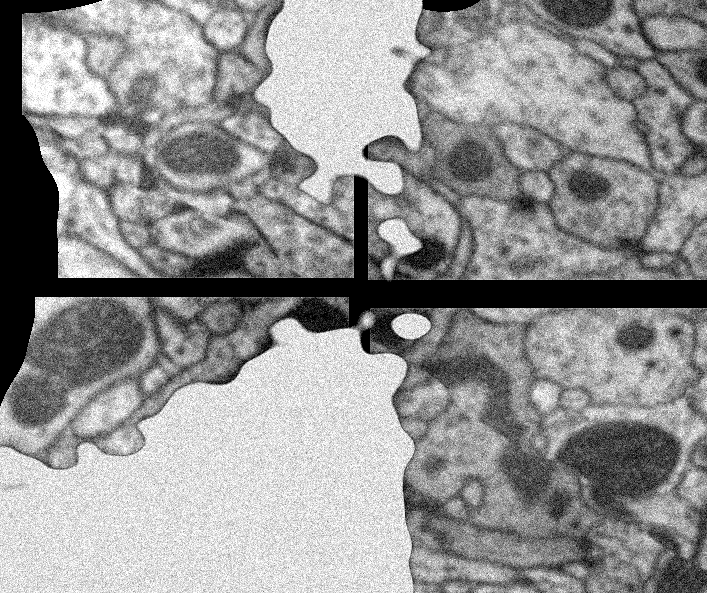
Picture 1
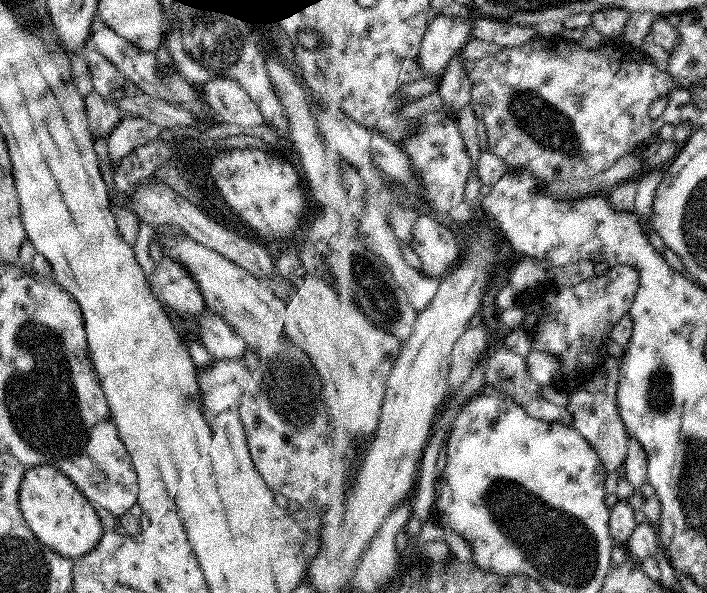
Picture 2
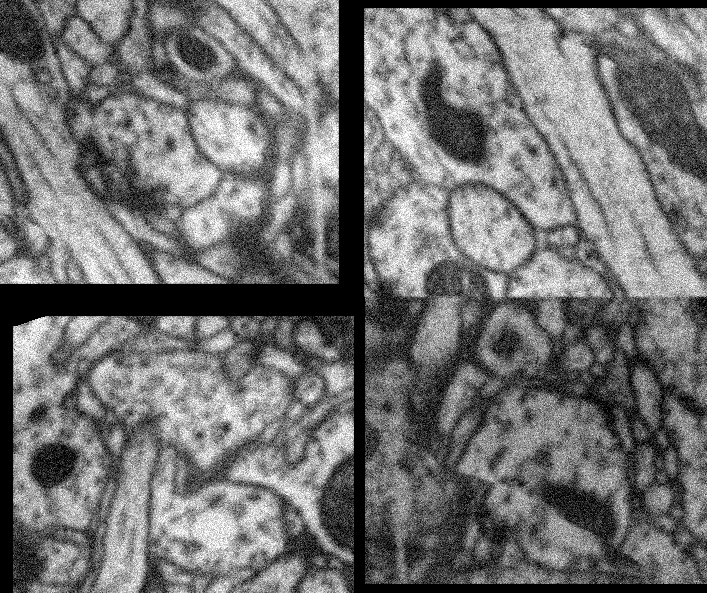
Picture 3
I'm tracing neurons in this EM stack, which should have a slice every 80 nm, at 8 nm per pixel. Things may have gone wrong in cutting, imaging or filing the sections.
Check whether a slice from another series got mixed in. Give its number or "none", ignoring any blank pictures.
1

